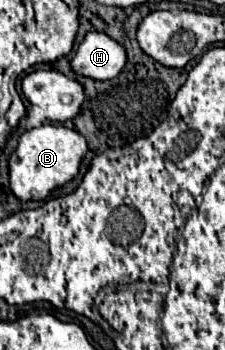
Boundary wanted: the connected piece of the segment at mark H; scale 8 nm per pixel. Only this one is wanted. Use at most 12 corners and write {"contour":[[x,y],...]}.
{"contour":[[88,32],[70,66],[92,80],[112,80],[126,50],[104,32]]}

